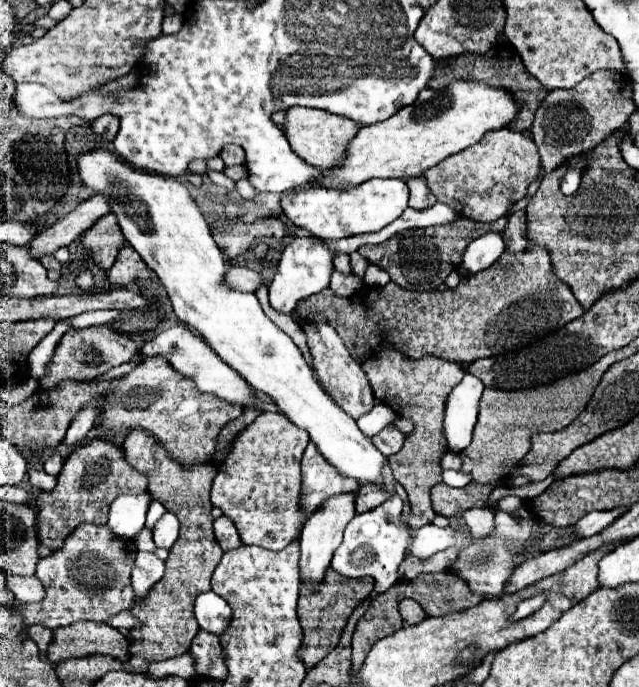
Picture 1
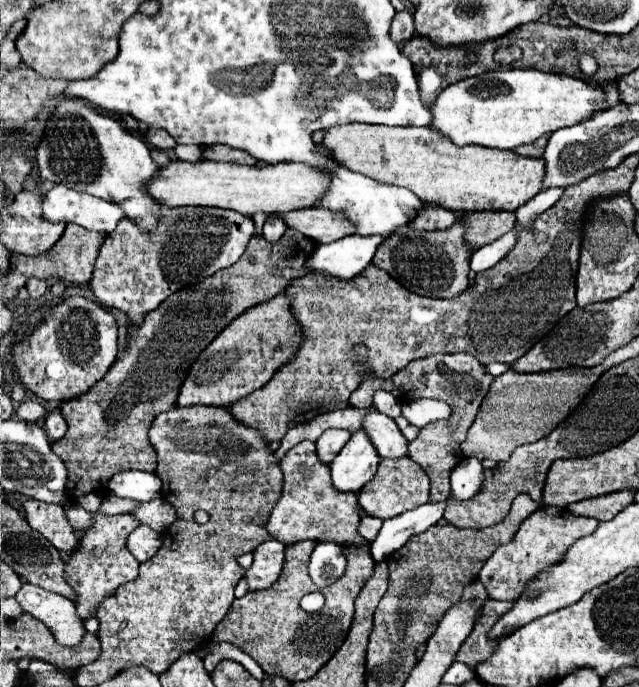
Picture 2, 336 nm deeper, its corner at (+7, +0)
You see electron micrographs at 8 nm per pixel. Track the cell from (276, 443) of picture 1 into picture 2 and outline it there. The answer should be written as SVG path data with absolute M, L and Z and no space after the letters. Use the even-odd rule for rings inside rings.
M300 441L298 445L294 445L282 457L280 465L284 471L284 491L266 523L270 535L276 541L284 545L304 539L332 541L338 545L368 545L368 541L360 539L358 535L358 497L354 493L338 491L332 485L330 467L318 459L312 441Z

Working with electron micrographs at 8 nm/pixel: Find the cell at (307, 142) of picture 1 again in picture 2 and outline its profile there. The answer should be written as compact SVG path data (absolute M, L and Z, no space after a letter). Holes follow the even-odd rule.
M352 123L344 127L332 127L326 131L324 145L334 151L334 161L342 163L346 169L372 177L380 183L400 185L416 193L430 205L440 205L450 211L516 211L522 203L532 199L542 189L542 179L546 175L544 159L532 159L516 155L514 151L490 149L482 145L458 147L448 137L432 131L432 127L386 127L386 125L362 125Z

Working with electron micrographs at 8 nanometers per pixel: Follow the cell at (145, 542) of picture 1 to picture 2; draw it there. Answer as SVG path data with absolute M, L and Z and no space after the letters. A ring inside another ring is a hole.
M154 499L154 501L142 503L134 511L134 515L140 519L142 525L152 527L154 531L164 531L164 529L168 529L174 523L176 509L164 499Z

